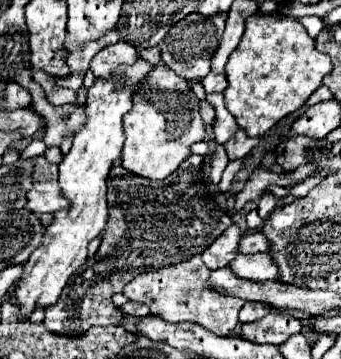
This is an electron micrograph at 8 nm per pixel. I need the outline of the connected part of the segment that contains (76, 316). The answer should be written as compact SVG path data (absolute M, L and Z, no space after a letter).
M199 156L197 168L187 168L187 170L179 168L177 172L173 172L169 178L161 182L153 182L137 174L129 174L123 166L113 166L107 180L109 222L101 232L103 242L97 254L91 260L87 260L85 266L81 266L81 270L73 274L73 278L69 278L69 282L65 284L65 290L61 292L59 302L45 308L45 320L43 320L45 328L55 334L79 336L91 326L121 326L123 314L111 302L111 296L115 292L121 292L125 284L129 284L141 272L149 272L153 268L169 266L181 260L189 260L197 254L203 254L203 250L209 248L213 240L217 240L217 236L221 236L221 232L233 224L227 212L221 210L219 204L215 202L203 178L205 178L203 156Z

